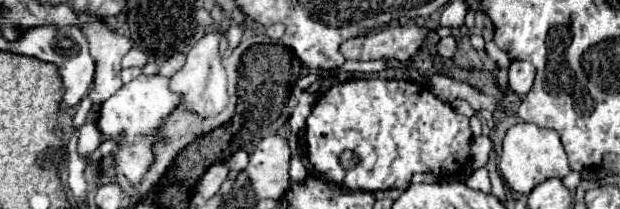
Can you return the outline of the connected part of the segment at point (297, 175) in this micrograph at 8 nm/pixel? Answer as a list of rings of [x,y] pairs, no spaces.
[[[292,158],[290,162],[290,178],[292,182],[302,182],[306,178],[306,168],[299,158]]]

